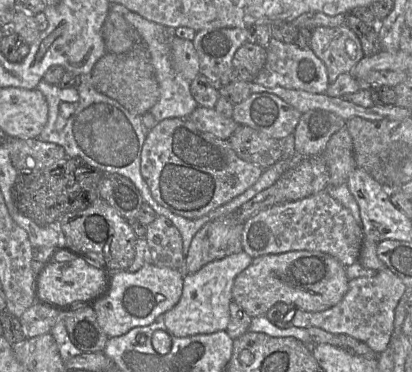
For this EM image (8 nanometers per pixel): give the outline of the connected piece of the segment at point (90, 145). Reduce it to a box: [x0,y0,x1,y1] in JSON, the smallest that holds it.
[37,74,299,257]

